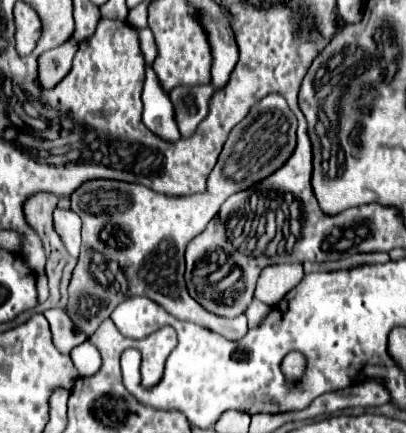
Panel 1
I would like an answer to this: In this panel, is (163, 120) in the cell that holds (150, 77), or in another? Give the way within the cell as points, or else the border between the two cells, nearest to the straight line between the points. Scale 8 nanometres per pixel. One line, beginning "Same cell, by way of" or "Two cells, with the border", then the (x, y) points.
Same cell, by way of (165, 118)

